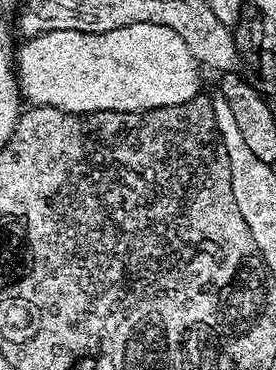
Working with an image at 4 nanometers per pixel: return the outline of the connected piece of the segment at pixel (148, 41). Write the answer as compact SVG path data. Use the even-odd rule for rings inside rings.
M133 23L129 27L117 27L117 31L104 33L82 33L81 31L49 31L36 37L28 37L17 49L17 76L19 87L24 98L27 97L32 106L48 105L70 113L96 113L97 111L117 111L118 113L142 113L145 109L169 107L177 103L185 103L189 99L200 96L199 73L201 66L193 59L193 51L185 47L181 35L169 31L169 27L157 27L157 23Z

